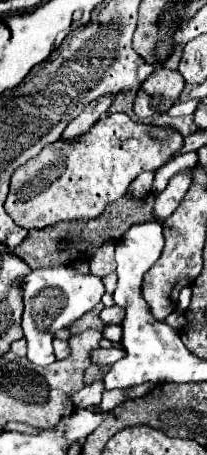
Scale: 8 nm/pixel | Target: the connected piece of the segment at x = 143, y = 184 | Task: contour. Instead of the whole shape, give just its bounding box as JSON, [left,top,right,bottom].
[127,172,153,196]

